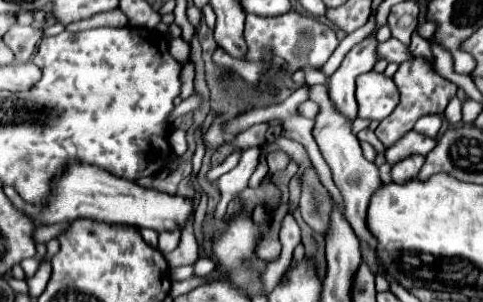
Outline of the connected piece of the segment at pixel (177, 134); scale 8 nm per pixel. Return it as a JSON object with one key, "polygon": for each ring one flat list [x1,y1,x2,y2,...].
{"polygon":[[173,130,169,134,169,142,171,142,171,148,177,156,183,156,185,150,187,150,187,140,185,140,185,132,183,130]]}

